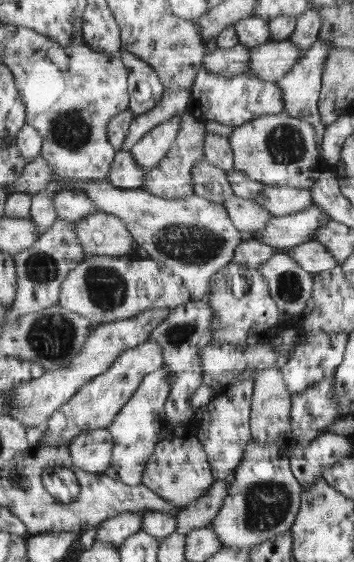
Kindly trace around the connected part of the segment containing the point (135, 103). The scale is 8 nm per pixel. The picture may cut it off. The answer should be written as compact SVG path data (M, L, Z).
M125 49L119 52L119 57L129 69L129 90L132 96L129 108L136 117L154 110L162 102L166 89L158 71Z

